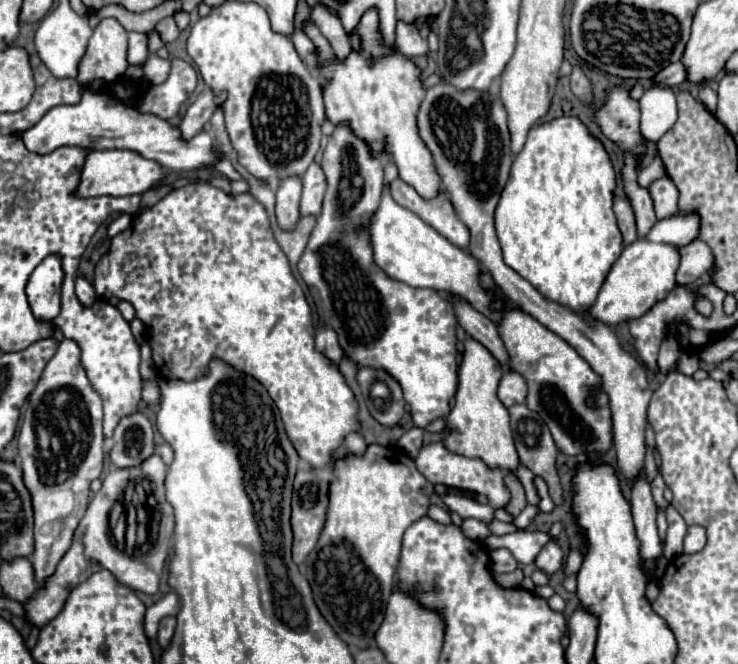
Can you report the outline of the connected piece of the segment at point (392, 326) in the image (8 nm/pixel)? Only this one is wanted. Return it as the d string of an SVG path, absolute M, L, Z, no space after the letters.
M335 125L335 131L329 135L329 143L323 151L323 171L327 175L327 195L323 201L323 211L317 217L317 225L307 243L307 249L299 261L299 273L307 283L311 297L321 313L319 321L329 323L343 347L343 353L349 355L359 367L385 369L393 375L403 389L403 397L409 403L409 413L413 425L425 429L431 421L449 415L449 401L457 391L457 337L455 337L455 313L447 299L443 299L433 289L415 289L401 281L387 277L375 263L373 251L369 245L369 235L363 225L375 213L383 187L383 161L361 141L349 125Z

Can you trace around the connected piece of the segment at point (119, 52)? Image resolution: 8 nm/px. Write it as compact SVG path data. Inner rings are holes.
M113 17L101 19L89 39L87 53L79 65L79 83L103 79L107 83L119 79L129 66L127 62L128 33Z

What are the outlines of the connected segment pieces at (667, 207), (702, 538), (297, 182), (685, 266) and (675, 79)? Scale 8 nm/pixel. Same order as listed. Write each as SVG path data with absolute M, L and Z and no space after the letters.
M665 175L657 181L651 183L649 187L651 191L651 197L653 197L653 203L655 203L655 213L657 213L657 219L665 219L665 217L671 217L679 211L677 207L677 199L679 199L679 191L675 187L675 183Z
M691 525L685 535L685 553L689 553L689 555L699 553L705 547L705 541L707 541L705 529L701 525Z
M285 177L277 187L277 221L283 229L293 229L299 219L301 177Z
M701 239L681 247L681 265L677 269L677 283L681 285L695 283L705 271L713 267L713 263L715 257Z
M677 61L677 63L673 63L673 65L665 67L665 69L655 77L655 81L657 81L657 83L667 85L667 87L681 85L685 79L687 79L687 69L685 69L685 65L683 65L681 61Z

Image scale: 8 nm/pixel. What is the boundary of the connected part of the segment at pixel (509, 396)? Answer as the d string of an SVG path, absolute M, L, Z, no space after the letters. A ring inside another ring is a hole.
M517 371L503 373L503 379L499 383L499 399L505 407L511 407L515 403L525 403L527 397L527 383Z

